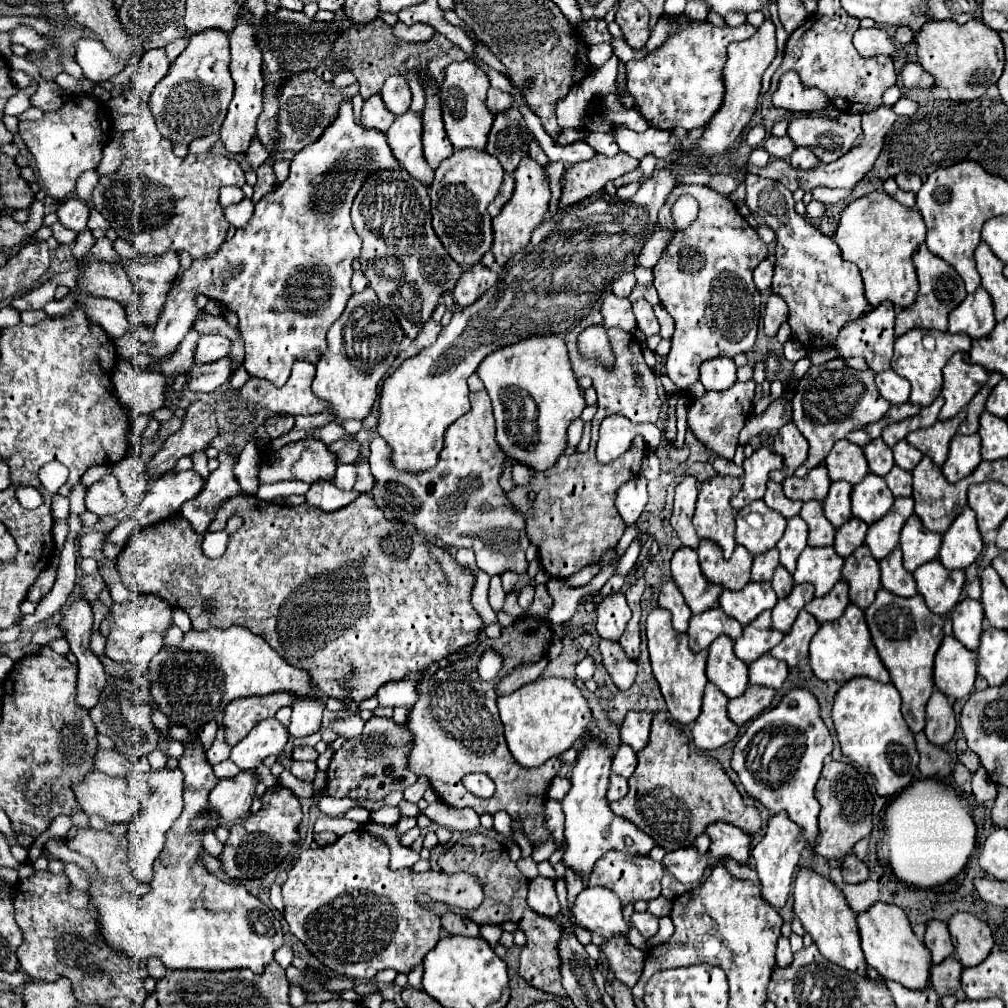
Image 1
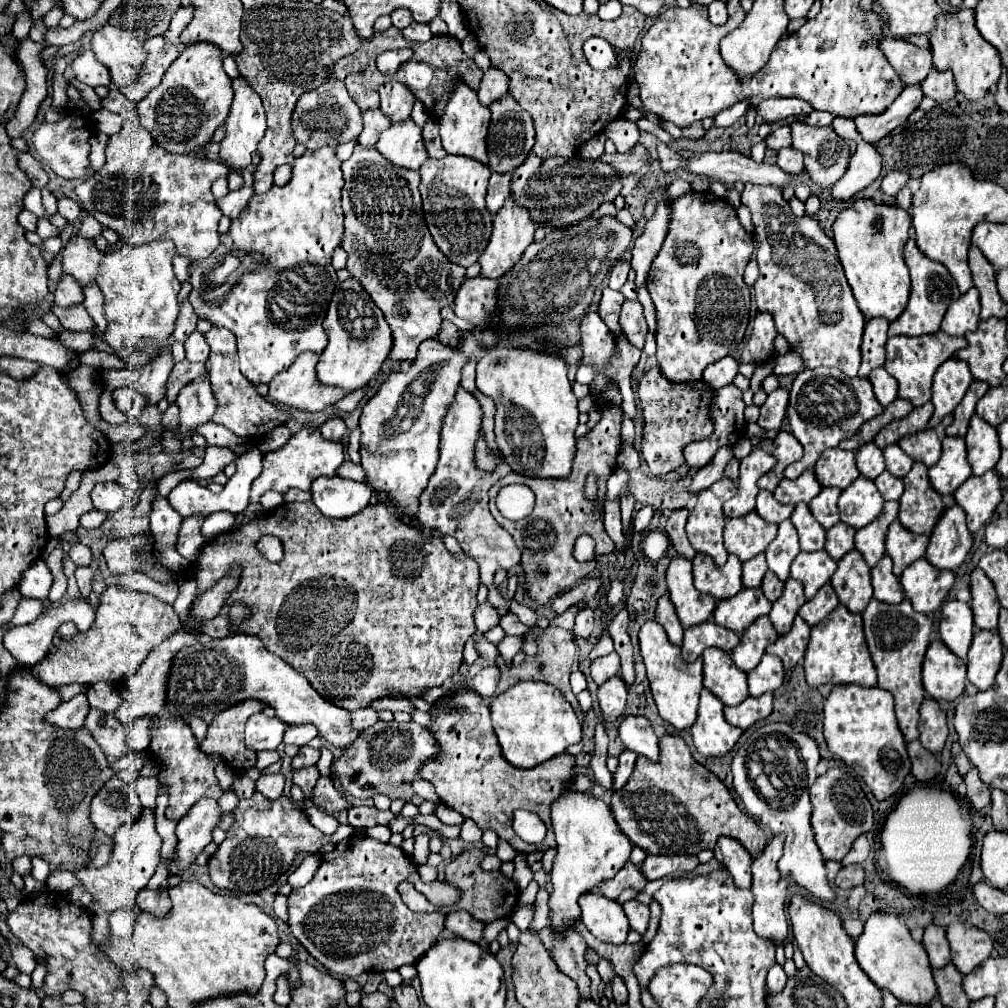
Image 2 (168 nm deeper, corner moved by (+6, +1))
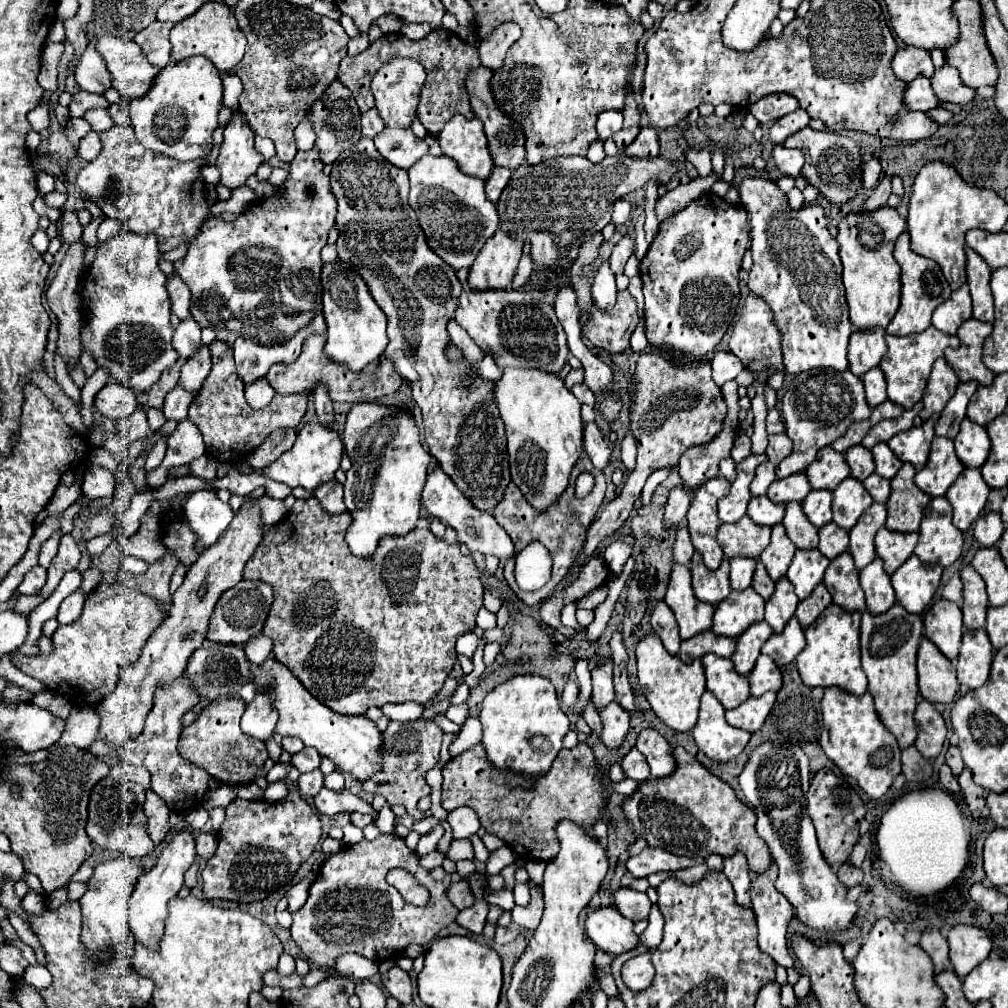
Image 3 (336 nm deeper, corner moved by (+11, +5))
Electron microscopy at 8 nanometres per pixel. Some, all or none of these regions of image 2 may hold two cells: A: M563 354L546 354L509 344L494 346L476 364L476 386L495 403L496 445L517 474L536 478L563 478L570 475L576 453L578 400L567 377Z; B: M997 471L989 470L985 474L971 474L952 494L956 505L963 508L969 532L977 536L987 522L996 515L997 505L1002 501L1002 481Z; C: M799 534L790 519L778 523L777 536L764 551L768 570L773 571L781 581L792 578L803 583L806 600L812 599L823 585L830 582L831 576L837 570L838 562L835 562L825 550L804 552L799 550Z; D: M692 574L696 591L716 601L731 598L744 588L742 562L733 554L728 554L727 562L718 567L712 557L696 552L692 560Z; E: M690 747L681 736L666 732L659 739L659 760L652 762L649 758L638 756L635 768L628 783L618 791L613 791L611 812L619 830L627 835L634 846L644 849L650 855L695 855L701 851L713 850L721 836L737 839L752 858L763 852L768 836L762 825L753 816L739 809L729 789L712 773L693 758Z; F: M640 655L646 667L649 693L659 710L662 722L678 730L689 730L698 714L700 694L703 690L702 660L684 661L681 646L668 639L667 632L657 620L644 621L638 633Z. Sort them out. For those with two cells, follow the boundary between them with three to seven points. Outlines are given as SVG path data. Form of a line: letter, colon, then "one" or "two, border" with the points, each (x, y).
A: one
B: one
C: two, border (800, 551), (794, 557), (789, 567), (790, 577)
D: one
E: one
F: one

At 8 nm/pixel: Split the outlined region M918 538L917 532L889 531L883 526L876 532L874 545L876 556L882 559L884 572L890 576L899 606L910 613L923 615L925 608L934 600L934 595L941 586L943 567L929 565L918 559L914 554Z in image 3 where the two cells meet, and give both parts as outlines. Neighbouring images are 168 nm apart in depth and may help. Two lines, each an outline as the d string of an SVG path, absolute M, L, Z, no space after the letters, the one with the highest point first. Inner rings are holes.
M884 526L876 532L874 541L876 556L882 559L884 572L887 575L892 576L898 567L914 554L918 538L917 532L889 531Z
M912 554L890 576L899 606L910 613L923 615L941 586L942 574L943 567L923 563Z

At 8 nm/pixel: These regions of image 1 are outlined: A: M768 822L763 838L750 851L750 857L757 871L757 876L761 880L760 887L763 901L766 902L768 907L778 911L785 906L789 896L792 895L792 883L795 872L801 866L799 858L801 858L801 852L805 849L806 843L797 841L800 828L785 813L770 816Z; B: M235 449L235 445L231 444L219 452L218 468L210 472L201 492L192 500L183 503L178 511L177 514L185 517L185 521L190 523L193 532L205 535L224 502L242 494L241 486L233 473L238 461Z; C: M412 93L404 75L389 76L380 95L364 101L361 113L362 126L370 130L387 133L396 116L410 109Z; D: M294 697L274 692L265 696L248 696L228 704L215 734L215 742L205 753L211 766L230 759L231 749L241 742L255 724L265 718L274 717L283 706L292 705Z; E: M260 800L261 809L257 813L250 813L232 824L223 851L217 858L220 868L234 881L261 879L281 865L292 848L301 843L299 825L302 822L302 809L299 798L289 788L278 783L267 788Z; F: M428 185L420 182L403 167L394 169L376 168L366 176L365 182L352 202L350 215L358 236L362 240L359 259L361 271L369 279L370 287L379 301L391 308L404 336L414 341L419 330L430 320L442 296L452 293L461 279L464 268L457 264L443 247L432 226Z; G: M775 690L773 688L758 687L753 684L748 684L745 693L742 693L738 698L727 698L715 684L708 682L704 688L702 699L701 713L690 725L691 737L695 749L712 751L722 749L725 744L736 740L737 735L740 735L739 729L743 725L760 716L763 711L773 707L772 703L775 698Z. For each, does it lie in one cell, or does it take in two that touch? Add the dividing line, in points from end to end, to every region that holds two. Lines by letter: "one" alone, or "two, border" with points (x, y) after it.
A: one
B: one
C: two, border (380, 94), (384, 105), (396, 115)
D: two, border (221, 722), (224, 729), (224, 739), (232, 747)
E: one
F: one
G: two, border (729, 698), (726, 705), (728, 717), (740, 727)

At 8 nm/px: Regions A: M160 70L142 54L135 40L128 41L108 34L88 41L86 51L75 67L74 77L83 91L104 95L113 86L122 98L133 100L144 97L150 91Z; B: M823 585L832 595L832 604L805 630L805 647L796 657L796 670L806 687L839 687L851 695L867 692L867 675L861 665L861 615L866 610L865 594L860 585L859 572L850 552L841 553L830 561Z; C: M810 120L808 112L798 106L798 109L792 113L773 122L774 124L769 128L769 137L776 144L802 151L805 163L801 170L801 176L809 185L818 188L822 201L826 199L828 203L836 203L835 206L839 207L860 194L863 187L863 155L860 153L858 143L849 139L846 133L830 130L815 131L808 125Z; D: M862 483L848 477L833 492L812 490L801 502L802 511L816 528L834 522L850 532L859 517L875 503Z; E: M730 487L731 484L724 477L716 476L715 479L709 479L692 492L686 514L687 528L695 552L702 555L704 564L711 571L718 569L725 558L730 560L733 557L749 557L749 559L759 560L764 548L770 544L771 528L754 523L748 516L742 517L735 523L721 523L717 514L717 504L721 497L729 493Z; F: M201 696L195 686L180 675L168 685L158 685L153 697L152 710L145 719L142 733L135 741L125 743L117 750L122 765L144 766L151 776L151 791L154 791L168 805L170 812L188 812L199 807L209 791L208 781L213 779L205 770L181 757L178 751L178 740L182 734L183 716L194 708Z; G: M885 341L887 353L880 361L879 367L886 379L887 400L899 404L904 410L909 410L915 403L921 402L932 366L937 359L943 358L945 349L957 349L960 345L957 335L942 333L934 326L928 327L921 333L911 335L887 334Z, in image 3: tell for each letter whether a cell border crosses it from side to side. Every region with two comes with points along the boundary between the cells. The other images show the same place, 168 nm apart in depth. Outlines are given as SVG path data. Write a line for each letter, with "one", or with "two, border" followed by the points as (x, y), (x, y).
A: two, border (96, 39), (94, 42), (95, 49), (101, 56), (113, 85)
B: two, border (832, 602), (845, 610), (859, 610), (861, 612)
C: two, border (809, 126), (796, 130), (780, 143)
D: two, border (833, 492), (831, 501), (833, 521)
E: two, border (721, 523), (715, 534), (715, 541), (725, 557)
F: one
G: one

